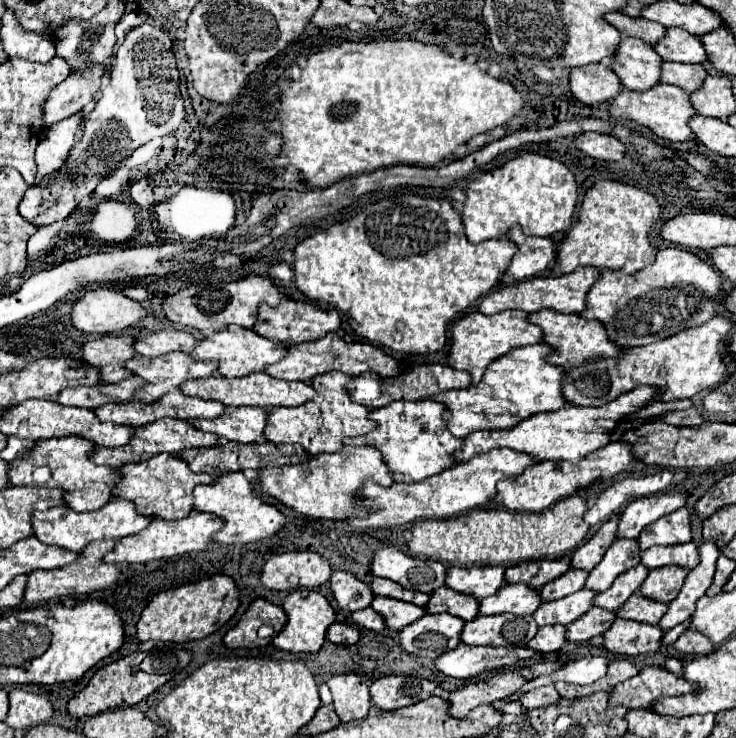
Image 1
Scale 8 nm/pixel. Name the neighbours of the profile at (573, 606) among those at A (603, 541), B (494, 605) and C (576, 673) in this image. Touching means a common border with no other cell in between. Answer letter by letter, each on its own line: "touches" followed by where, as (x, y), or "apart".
A: apart
B: touches (536, 608)
C: apart

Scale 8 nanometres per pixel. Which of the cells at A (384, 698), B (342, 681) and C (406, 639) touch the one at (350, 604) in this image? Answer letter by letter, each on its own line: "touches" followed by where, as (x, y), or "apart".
A: apart
B: apart
C: apart

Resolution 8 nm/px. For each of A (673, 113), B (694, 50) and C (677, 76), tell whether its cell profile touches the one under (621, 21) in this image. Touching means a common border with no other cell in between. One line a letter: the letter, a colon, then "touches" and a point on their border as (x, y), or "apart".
A: apart
B: touches (661, 39)
C: apart

